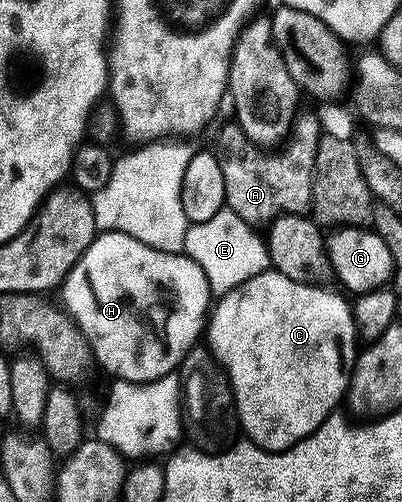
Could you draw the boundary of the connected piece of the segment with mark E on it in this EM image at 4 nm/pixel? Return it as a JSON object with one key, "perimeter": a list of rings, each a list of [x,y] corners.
{"perimeter":[[[230,209],[219,210],[210,216],[210,220],[193,222],[186,232],[184,253],[195,260],[198,268],[208,281],[208,289],[213,295],[223,296],[234,287],[242,285],[246,280],[258,276],[269,269],[268,248],[263,237],[238,212]]]}

